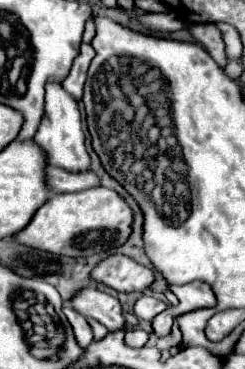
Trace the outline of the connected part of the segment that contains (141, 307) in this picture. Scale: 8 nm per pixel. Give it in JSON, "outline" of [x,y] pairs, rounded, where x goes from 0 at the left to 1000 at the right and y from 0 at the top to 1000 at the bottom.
{"outline":[[[576,799],[551,821],[551,854],[592,870],[616,870],[633,854],[649,854],[673,837],[682,837],[682,821],[624,799]]]}

